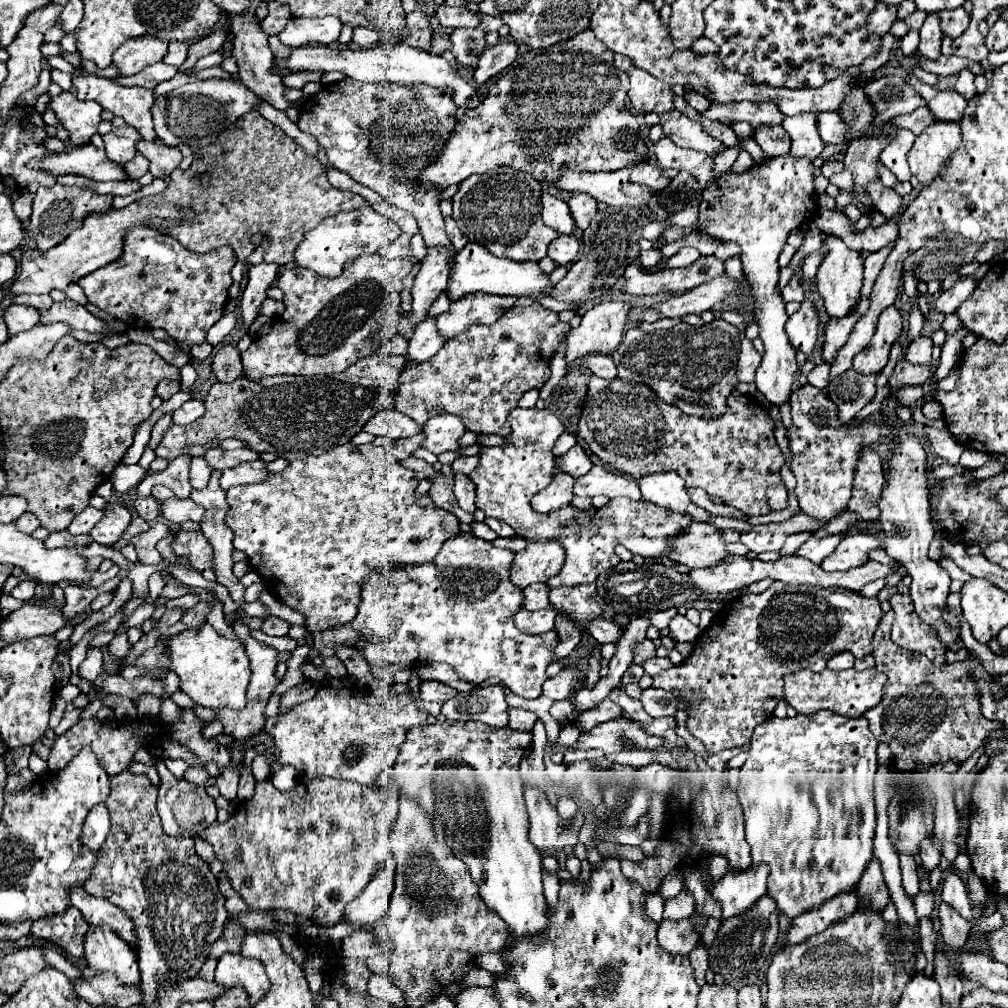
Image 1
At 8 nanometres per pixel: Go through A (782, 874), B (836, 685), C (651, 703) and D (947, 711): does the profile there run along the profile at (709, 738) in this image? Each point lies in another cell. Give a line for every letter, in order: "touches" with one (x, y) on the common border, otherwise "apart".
A: touches (758, 725)
B: touches (798, 670)
C: touches (663, 690)
D: touches (874, 633)

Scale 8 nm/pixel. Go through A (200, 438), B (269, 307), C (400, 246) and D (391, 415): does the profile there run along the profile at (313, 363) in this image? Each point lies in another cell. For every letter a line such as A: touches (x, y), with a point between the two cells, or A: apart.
A: touches (309, 375)
B: touches (282, 312)
C: touches (392, 258)
D: apart

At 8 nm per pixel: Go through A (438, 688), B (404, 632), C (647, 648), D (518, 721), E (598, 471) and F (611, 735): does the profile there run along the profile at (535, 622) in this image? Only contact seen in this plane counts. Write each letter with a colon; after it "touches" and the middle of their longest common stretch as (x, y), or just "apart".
A: apart
B: touches (522, 630)
C: apart
D: apart
E: apart
F: apart

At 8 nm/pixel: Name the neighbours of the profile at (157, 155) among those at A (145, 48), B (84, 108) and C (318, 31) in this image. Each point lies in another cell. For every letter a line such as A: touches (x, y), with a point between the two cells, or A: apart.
A: apart
B: apart
C: apart

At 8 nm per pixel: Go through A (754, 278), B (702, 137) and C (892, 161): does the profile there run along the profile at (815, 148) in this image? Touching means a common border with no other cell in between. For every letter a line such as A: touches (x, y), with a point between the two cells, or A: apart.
A: touches (800, 159)
B: apart
C: apart

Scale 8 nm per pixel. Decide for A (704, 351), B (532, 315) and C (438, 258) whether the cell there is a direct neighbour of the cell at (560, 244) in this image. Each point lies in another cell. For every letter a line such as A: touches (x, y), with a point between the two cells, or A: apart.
A: apart
B: apart
C: apart

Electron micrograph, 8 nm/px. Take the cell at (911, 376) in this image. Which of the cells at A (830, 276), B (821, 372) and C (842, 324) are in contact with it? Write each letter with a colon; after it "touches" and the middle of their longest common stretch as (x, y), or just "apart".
A: apart
B: apart
C: apart

